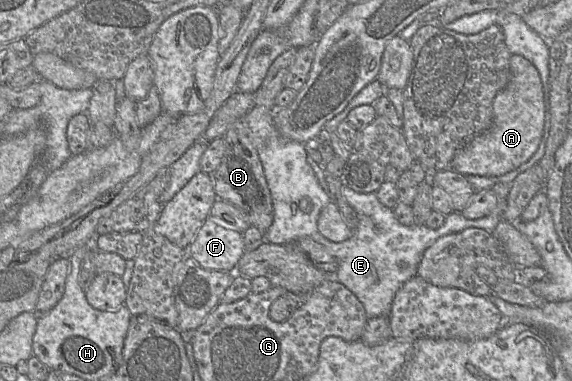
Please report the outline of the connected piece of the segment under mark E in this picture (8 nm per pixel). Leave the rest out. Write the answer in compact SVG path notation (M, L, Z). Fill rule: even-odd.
M497 183L491 188L498 197L498 205L489 215L478 219L467 219L461 212L451 212L444 224L438 229L424 225L402 225L396 219L394 211L381 204L376 192L358 193L348 185L343 185L341 193L355 210L358 225L352 236L343 242L332 242L321 236L328 252L338 261L334 277L349 289L363 304L367 320L373 317L389 316L397 291L410 278L417 275L417 269L423 254L435 241L445 235L461 232L468 228L480 228L490 234L502 219L511 184Z

